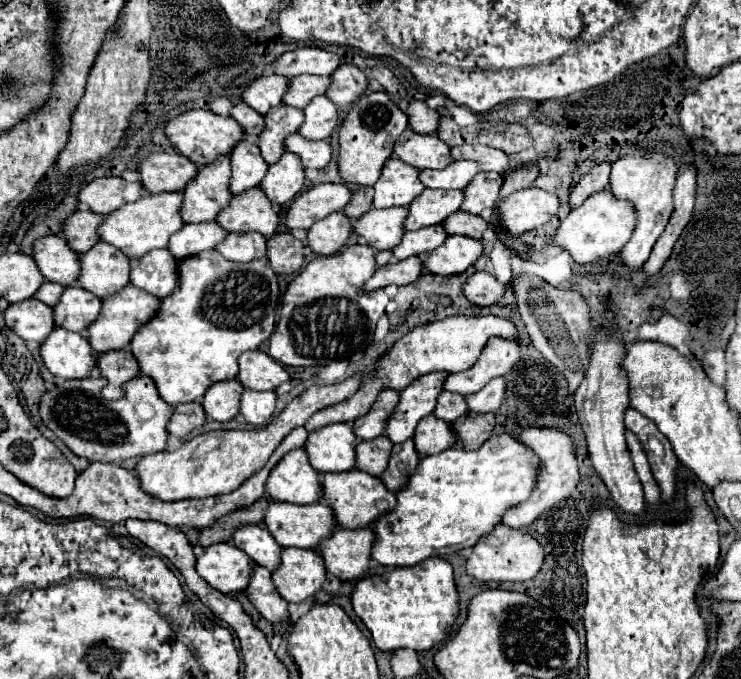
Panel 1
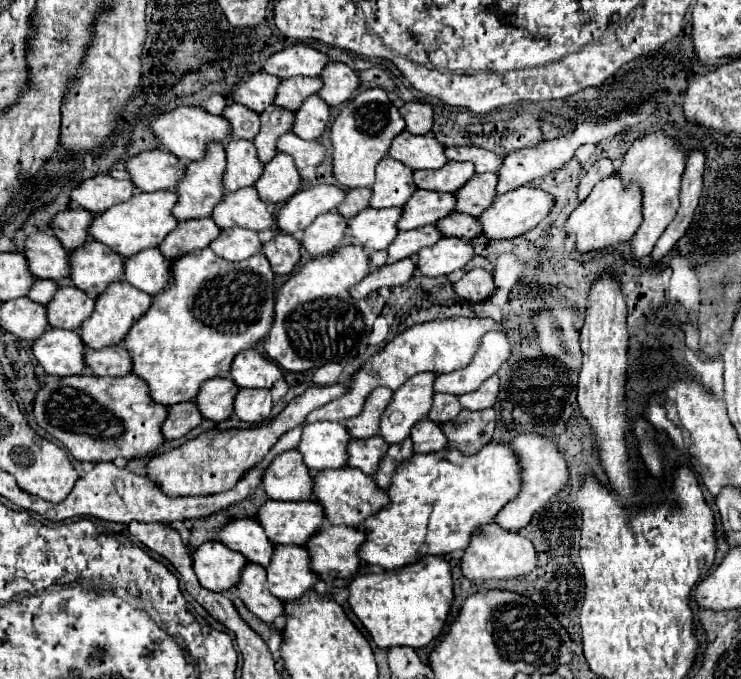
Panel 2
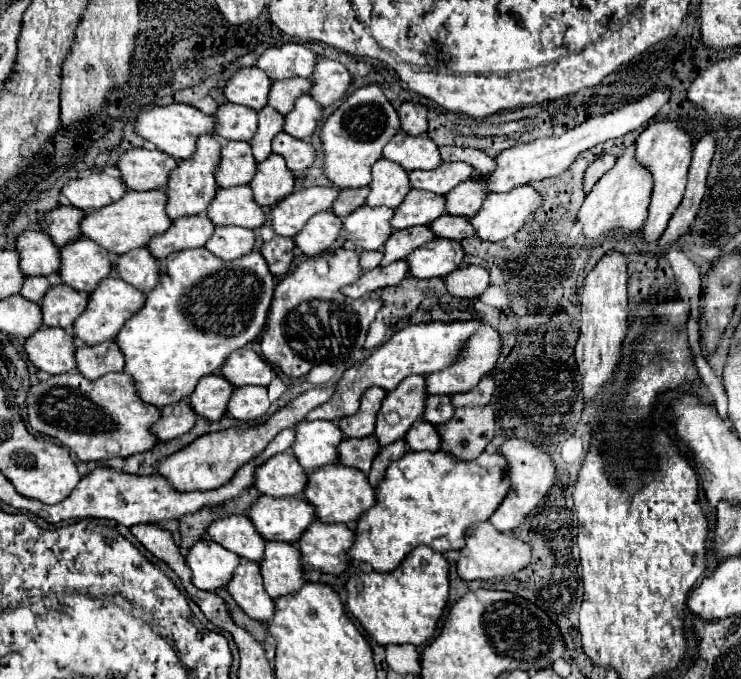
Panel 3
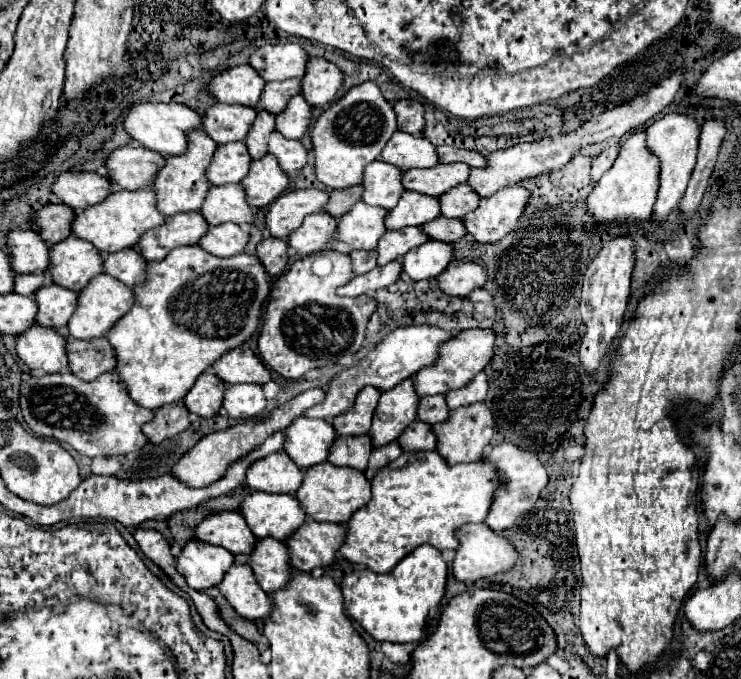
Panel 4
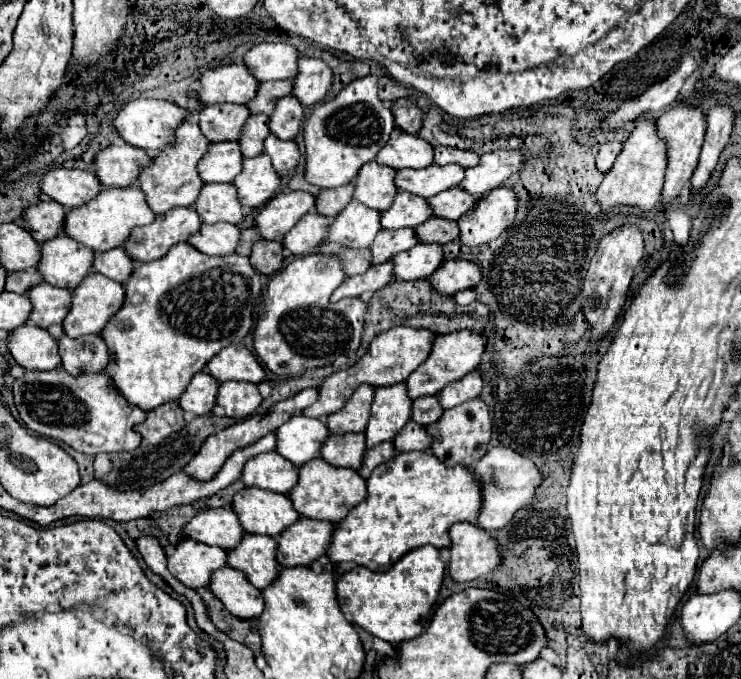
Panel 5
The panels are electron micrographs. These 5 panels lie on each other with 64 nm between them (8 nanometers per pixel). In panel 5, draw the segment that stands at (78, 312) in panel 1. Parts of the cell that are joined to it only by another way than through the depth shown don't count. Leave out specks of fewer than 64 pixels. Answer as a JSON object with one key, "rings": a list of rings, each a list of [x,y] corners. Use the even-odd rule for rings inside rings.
{"rings":[[[42,282],[28,290],[28,300],[32,302],[32,312],[28,320],[34,326],[48,328],[50,324],[62,324],[64,316],[68,314],[72,296],[64,288],[56,288]]]}

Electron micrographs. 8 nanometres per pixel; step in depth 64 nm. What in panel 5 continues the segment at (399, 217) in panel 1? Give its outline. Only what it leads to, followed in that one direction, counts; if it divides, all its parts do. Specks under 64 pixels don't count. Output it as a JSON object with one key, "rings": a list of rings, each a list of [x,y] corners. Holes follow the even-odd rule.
{"rings":[[[352,200],[348,208],[330,222],[328,240],[346,248],[370,248],[380,228],[380,212]]]}

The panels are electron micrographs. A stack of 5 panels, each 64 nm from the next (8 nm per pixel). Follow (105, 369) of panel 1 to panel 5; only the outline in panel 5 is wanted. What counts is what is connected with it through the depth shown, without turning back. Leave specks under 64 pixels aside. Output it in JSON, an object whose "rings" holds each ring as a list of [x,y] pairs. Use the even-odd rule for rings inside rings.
{"rings":[[[82,336],[82,338],[58,338],[58,352],[62,358],[62,368],[72,376],[84,372],[104,372],[108,366],[108,350],[100,336]]]}

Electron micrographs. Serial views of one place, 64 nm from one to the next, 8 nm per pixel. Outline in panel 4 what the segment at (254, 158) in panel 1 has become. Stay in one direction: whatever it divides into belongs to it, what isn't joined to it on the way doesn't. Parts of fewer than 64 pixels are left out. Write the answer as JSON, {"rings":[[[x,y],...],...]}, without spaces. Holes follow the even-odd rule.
{"rings":[[[232,142],[218,146],[206,168],[210,184],[240,182],[250,168],[250,156],[244,142]]]}

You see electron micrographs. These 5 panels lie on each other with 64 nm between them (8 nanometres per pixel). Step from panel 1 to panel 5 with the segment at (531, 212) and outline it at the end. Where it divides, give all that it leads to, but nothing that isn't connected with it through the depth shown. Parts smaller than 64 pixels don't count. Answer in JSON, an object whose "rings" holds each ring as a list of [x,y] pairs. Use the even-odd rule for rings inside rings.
{"rings":[[[502,186],[488,192],[488,196],[480,196],[476,208],[456,222],[460,228],[458,240],[464,246],[476,248],[498,238],[514,222],[516,204],[516,194]]]}

